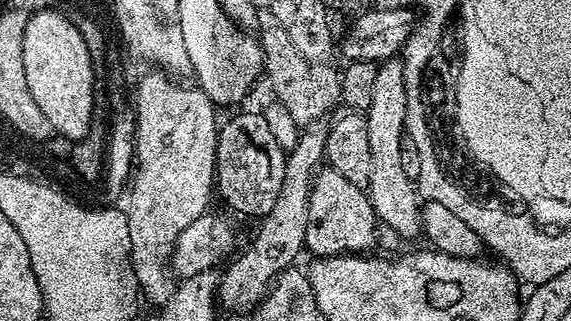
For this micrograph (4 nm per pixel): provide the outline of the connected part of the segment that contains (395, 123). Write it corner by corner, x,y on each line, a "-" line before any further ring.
400,59
379,62
376,77
372,81
370,103
366,110
366,132
370,135
370,179
366,186
368,202
376,213
377,222
388,229
393,229
400,237
412,237
421,232
418,206
418,189
411,176
404,174
404,157
400,154
400,140
404,141
406,117
406,89
403,86
403,63

